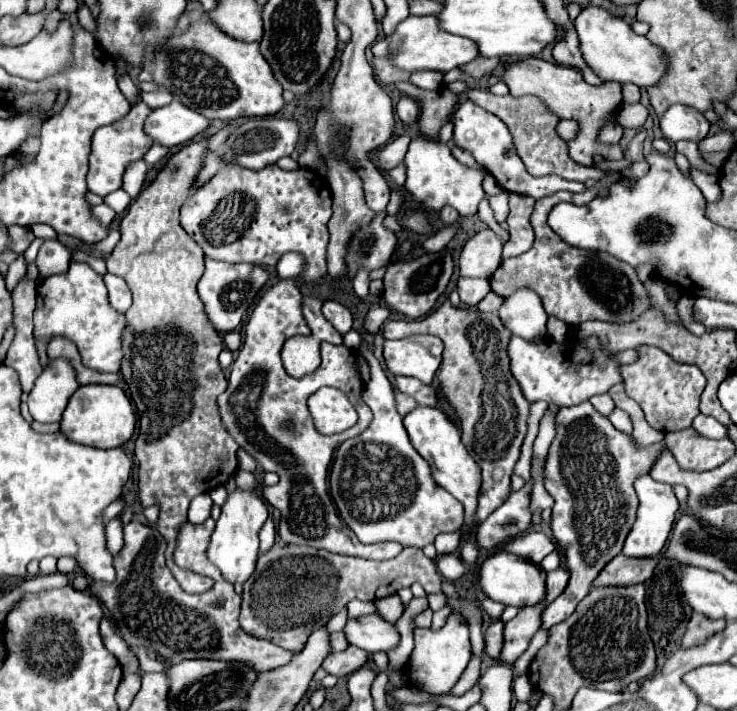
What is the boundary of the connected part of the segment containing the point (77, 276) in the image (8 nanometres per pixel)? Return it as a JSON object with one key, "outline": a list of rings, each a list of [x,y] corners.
{"outline":[[[72,262],[70,268],[64,274],[54,274],[50,278],[44,278],[38,284],[38,298],[36,298],[36,310],[34,310],[34,336],[42,340],[50,340],[50,336],[66,336],[70,338],[82,356],[82,364],[100,370],[100,372],[118,372],[120,358],[122,358],[122,346],[120,346],[120,334],[124,330],[124,314],[118,314],[108,304],[106,284],[100,274],[96,274],[90,264],[86,262]]]}

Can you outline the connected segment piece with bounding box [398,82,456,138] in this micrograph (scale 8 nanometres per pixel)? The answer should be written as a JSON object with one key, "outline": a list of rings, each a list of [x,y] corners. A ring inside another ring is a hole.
{"outline":[[[400,82],[398,88],[406,96],[420,98],[420,106],[422,106],[420,120],[418,120],[420,132],[424,136],[434,138],[438,134],[438,130],[448,122],[450,112],[456,102],[456,96],[446,86],[440,86],[436,92],[426,92],[426,90],[416,90],[416,86],[412,86],[408,82]]]}

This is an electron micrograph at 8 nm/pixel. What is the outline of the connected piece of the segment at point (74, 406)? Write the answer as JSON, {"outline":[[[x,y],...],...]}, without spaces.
{"outline":[[[86,384],[80,386],[60,420],[60,432],[70,440],[92,448],[116,448],[130,440],[134,432],[136,414],[126,392],[116,384]]]}

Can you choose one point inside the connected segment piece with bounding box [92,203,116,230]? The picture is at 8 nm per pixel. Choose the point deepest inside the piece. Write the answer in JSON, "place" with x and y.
{"place":[102,213]}

